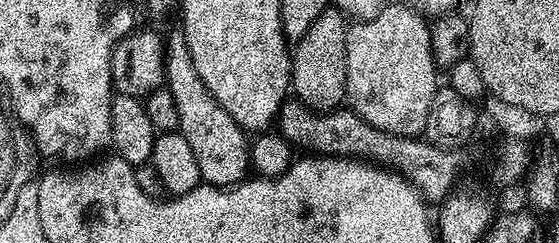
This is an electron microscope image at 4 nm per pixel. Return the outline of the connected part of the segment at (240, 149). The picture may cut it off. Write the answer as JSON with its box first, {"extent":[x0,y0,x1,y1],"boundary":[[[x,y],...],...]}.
{"extent":[165,30,250,187],"boundary":[[[180,30],[167,35],[165,45],[165,82],[171,97],[175,101],[175,109],[179,113],[177,131],[191,145],[191,153],[195,153],[195,162],[199,165],[202,180],[211,187],[236,187],[250,174],[249,144],[246,132],[240,125],[211,97],[207,85],[203,85],[203,77],[195,73],[195,65],[191,61],[191,53],[185,44],[184,34]]]}

